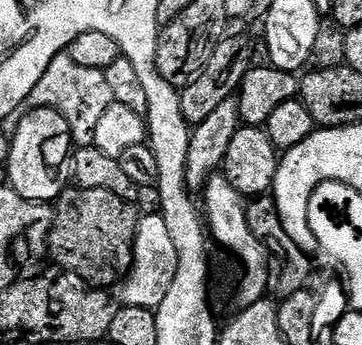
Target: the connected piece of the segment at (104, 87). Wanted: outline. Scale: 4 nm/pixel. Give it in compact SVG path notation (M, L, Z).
M62 52L47 64L47 72L39 76L39 84L31 88L31 96L27 96L24 104L26 111L31 110L54 110L67 120L71 128L71 136L78 147L92 146L95 128L99 125L103 112L113 101L111 88L107 85L107 76L103 70L95 68L83 68L71 60L68 52Z

